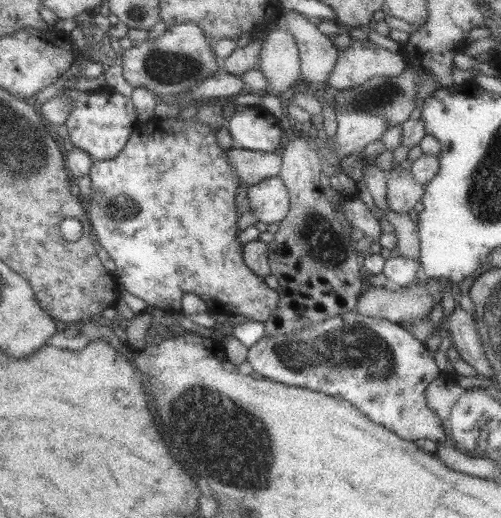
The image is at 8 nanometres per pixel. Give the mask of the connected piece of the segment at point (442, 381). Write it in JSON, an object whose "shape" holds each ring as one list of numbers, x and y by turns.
{"shape":[[440,371,425,389,425,403,439,417,442,427,448,431,450,409,468,389,462,389,455,381,455,375]]}

